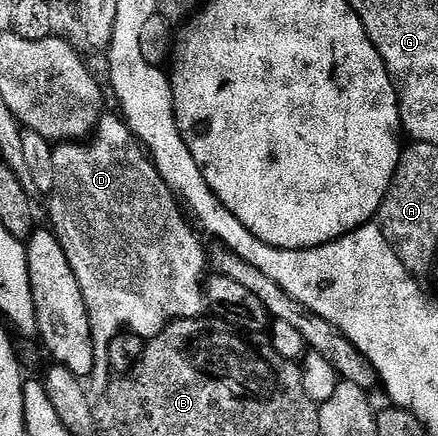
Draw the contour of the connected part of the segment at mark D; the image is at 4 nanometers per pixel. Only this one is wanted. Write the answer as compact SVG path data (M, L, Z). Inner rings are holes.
M109 113L104 114L86 141L60 142L54 148L52 157L54 184L53 191L46 200L48 201L47 215L51 218L49 227L61 241L61 245L69 257L69 263L78 277L84 296L92 304L95 302L101 310L108 311L117 322L127 326L124 328L130 334L139 336L140 340L143 341L150 341L155 336L164 334L165 328L168 325L174 324L180 319L200 318L204 314L203 307L205 308L205 274L203 275L205 251L203 255L203 247L199 244L198 237L195 236L196 228L189 222L180 200L175 192L171 190L169 184L163 180L161 173L155 168L155 164L152 163L151 157L147 154L143 144L127 128L127 124L123 122L122 118L115 113L112 113L112 115L109 115Z

